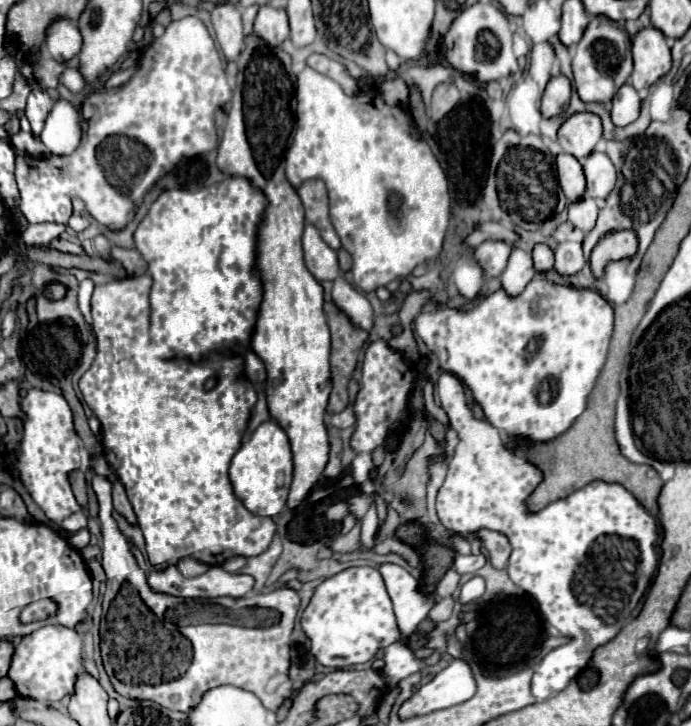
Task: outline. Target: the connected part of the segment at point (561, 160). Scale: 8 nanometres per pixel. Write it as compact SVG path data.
M559 153L555 157L557 173L559 173L559 185L563 193L567 195L569 203L577 203L577 199L583 199L585 195L585 173L583 165L569 153Z

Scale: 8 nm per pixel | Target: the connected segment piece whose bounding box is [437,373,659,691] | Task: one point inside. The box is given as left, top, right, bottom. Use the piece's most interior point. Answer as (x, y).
(588, 559)

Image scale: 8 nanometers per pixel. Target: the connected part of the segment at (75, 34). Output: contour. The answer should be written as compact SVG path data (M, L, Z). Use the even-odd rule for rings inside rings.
M61 19L47 29L45 49L55 61L69 61L81 51L81 33L73 21Z

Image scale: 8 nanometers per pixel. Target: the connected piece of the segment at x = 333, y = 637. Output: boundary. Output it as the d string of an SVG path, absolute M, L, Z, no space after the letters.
M349 567L325 579L315 589L311 603L303 613L301 627L311 639L311 653L315 659L333 669L367 663L375 659L379 649L401 639L393 615L393 601L389 599L383 577L375 567Z

